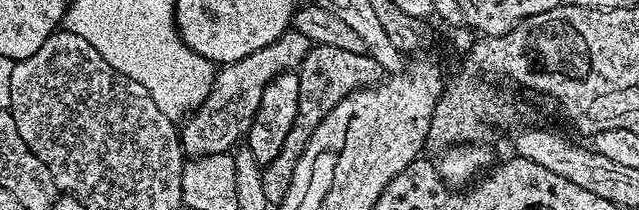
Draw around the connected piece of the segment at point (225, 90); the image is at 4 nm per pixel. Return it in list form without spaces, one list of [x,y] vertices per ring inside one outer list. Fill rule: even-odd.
[[[288,29],[277,42],[265,45],[265,49],[257,49],[257,53],[249,53],[249,57],[241,61],[226,64],[216,74],[215,84],[211,87],[209,97],[213,97],[214,93],[215,101],[227,101],[229,109],[241,111],[243,117],[254,117],[257,105],[261,105],[261,95],[265,93],[265,85],[272,83],[283,71],[298,68],[312,46],[309,37],[305,37],[300,31]]]

